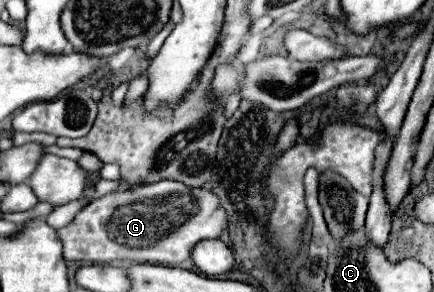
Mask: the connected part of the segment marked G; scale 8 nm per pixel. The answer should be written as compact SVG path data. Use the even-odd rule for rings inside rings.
M160 180L156 184L144 188L132 188L122 192L110 192L94 202L90 202L68 226L60 228L56 234L64 246L66 260L84 260L108 264L114 260L130 260L136 264L162 264L162 266L178 266L180 262L190 258L192 246L200 240L216 240L222 238L228 230L228 214L220 206L218 196L206 188L190 188L186 184L174 180Z

